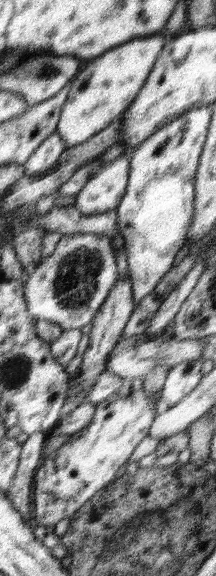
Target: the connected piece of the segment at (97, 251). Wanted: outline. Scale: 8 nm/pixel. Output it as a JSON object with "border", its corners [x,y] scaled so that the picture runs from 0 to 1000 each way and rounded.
{"border":[[[458,405],[292,408],[241,441],[134,477],[111,498],[130,543],[171,556],[264,561],[292,573],[407,564],[532,500],[546,474],[519,431],[500,410]]]}

